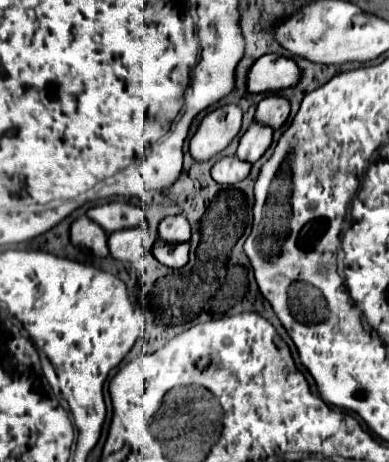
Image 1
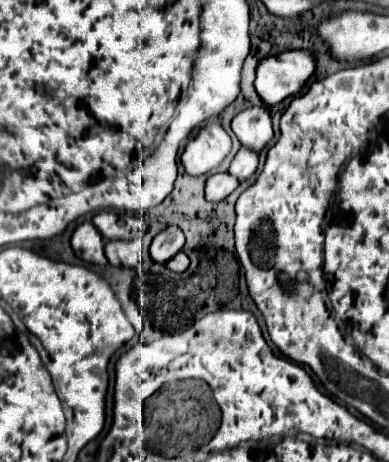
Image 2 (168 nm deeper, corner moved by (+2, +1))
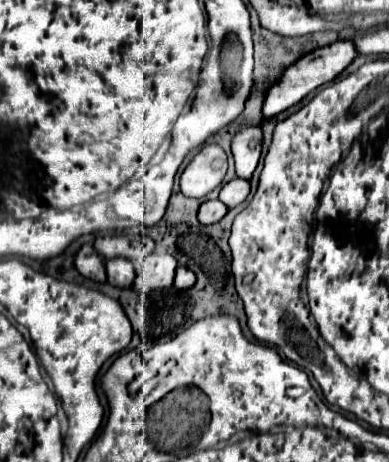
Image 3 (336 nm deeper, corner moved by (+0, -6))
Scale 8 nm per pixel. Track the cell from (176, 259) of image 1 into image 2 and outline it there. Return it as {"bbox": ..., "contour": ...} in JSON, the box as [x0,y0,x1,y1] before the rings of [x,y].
{"bbox":[167,252,189,272],"contour":[[[183,252],[173,256],[173,260],[169,260],[169,264],[167,264],[167,268],[173,270],[173,272],[185,272],[187,266],[189,266],[189,258]]]}

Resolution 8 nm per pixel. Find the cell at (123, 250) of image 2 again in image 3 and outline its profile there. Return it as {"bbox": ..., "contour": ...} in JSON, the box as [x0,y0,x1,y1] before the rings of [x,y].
{"bbox":[105,259,135,287],"contour":[[[109,259],[105,261],[107,269],[107,283],[113,287],[131,287],[135,281],[135,267],[127,259]]]}

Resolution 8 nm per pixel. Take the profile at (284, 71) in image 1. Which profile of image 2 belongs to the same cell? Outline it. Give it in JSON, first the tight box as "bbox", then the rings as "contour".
{"bbox":[255,50,315,104],"contour":[[[289,50],[261,60],[257,66],[255,90],[265,104],[277,104],[297,94],[315,70],[311,52]]]}

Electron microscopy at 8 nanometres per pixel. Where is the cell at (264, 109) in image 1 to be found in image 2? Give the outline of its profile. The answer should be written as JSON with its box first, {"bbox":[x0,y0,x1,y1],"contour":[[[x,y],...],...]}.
{"bbox":[231,106,273,150],"contour":[[[267,106],[247,108],[241,114],[237,114],[231,122],[233,132],[237,134],[239,142],[247,148],[261,150],[271,138],[273,138],[273,124],[271,124],[271,112]]]}

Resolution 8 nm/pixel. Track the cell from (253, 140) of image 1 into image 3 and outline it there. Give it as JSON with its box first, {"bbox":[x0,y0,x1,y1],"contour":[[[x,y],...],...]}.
{"bbox":[219,177,249,209],"contour":[[[235,177],[231,179],[229,183],[225,183],[221,187],[221,193],[219,193],[219,201],[227,207],[227,209],[233,209],[237,207],[239,203],[243,203],[249,195],[249,181],[241,179],[241,177]]]}

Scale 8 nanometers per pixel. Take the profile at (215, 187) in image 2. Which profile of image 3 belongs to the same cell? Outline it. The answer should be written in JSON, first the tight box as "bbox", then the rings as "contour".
{"bbox":[197,199,227,225],"contour":[[[219,199],[205,201],[205,203],[199,207],[197,221],[199,221],[201,225],[213,225],[213,223],[217,223],[219,219],[223,219],[225,213],[227,213],[227,207],[223,207],[223,203],[219,203]]]}

